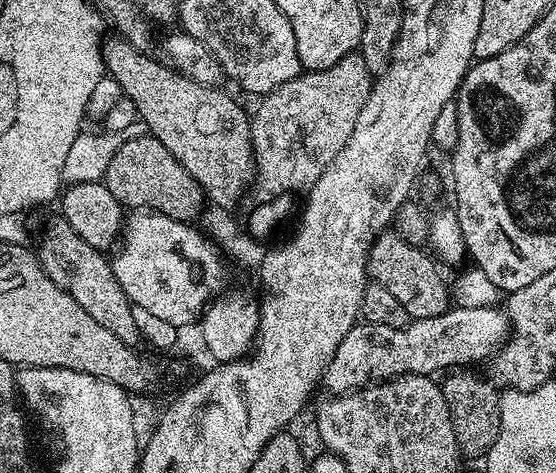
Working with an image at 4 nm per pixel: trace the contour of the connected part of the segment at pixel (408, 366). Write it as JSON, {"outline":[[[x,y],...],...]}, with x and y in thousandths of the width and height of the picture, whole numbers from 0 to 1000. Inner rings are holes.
{"outline":[[[818,647],[793,668],[734,679],[727,691],[653,677],[606,727],[606,744],[599,744],[577,808],[595,822],[597,835],[608,837],[728,791],[782,795],[788,782],[840,778],[849,772],[845,765],[881,759],[914,712],[910,662],[890,647]]]}

